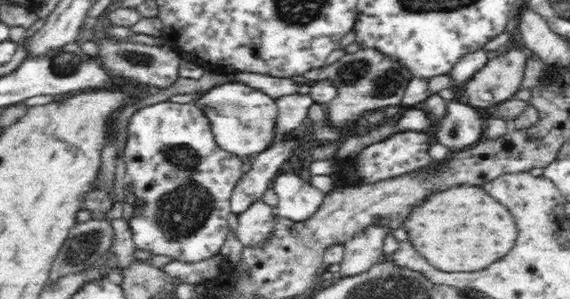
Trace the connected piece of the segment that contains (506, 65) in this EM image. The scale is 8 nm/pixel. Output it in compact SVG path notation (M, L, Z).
M512 50L501 52L488 61L464 86L464 100L472 109L497 107L515 97L521 87L524 60L528 52Z

